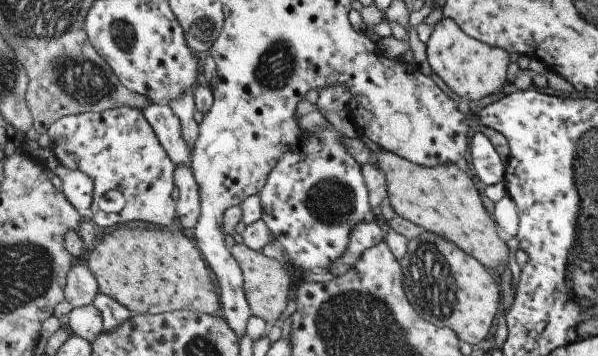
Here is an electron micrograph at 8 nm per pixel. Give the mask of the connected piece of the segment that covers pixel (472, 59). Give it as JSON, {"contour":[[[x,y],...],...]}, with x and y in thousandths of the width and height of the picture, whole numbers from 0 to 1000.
{"contour":[[[739,48],[724,73],[711,129],[714,177],[722,205],[727,205],[764,272],[798,284],[803,272],[828,261],[844,228],[844,197],[853,177],[849,149],[778,98],[756,53]]]}

